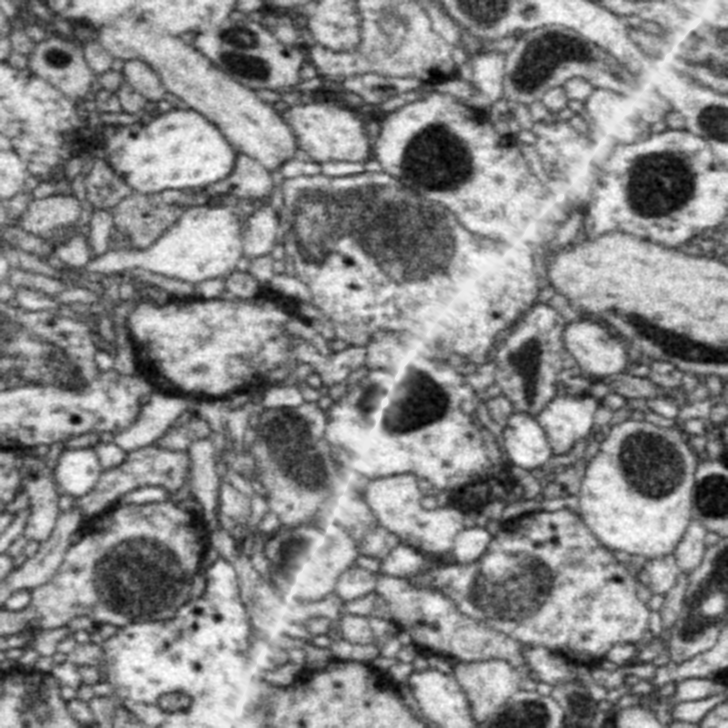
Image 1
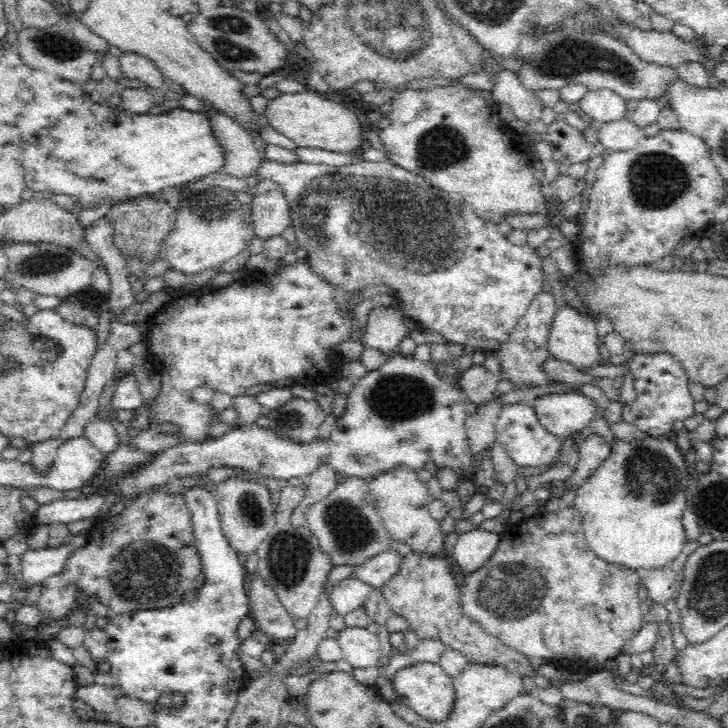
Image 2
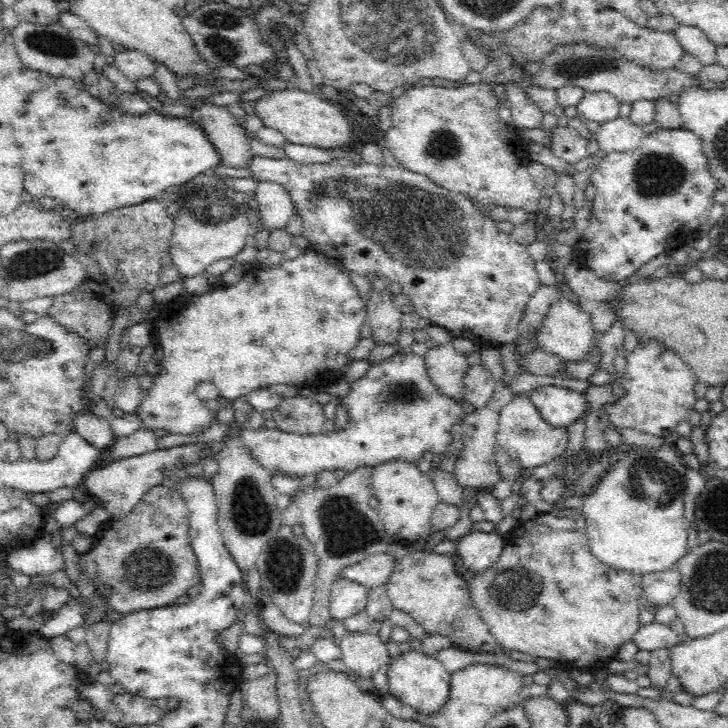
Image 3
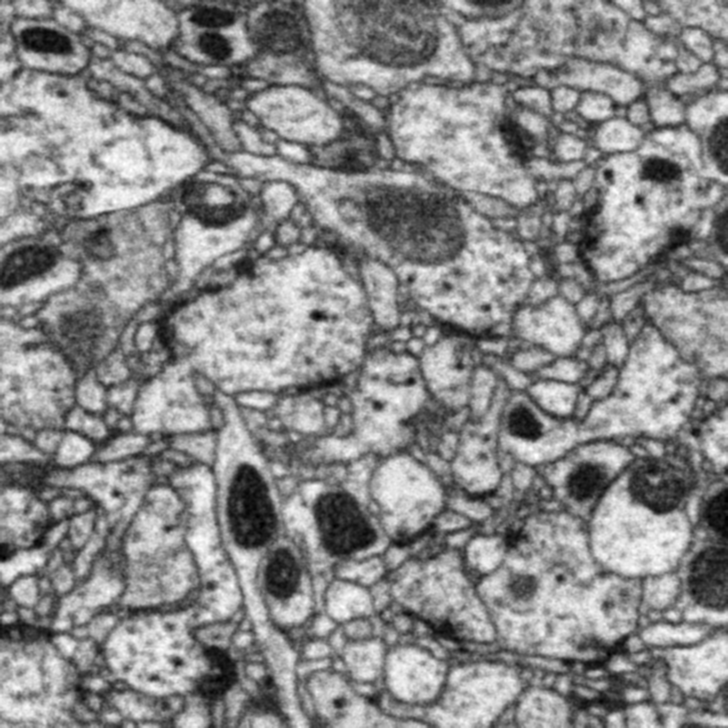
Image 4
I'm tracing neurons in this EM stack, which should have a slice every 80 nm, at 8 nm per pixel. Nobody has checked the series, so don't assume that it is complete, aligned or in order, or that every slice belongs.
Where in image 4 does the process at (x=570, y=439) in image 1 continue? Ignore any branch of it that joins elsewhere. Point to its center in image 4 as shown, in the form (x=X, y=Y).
(x=558, y=399)

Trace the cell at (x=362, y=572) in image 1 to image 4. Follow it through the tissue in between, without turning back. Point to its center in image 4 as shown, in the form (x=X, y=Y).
(x=344, y=602)

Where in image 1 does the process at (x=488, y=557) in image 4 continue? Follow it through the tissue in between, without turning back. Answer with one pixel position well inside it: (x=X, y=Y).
(x=470, y=545)

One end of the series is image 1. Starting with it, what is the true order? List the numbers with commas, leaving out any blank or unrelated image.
1, 2, 3, 4

